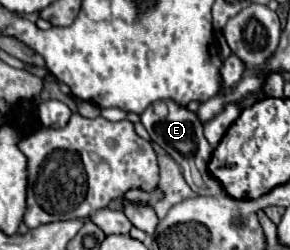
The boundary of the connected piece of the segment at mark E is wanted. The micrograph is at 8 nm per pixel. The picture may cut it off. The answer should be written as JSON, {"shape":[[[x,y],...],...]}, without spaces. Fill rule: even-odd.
{"shape":[[[159,101],[159,103],[153,103],[151,107],[147,107],[147,111],[141,115],[141,123],[145,125],[145,129],[149,131],[153,143],[157,143],[159,147],[163,147],[177,163],[179,167],[183,169],[183,175],[185,175],[185,181],[187,185],[197,193],[197,195],[223,195],[225,189],[223,185],[209,173],[207,165],[211,161],[211,153],[213,153],[213,147],[207,143],[207,139],[203,137],[203,125],[199,123],[197,115],[187,111],[185,107],[179,107],[177,103],[171,103],[171,101]],[[193,169],[197,169],[197,175],[203,179],[205,187],[199,187],[193,179]]]}

